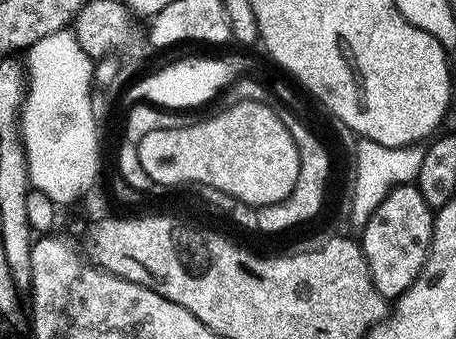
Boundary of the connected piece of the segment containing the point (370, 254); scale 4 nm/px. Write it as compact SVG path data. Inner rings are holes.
M414 183L389 191L373 215L367 218L361 229L363 254L373 283L383 297L397 299L417 279L431 246L434 222L433 211L425 199L421 199L419 187Z

